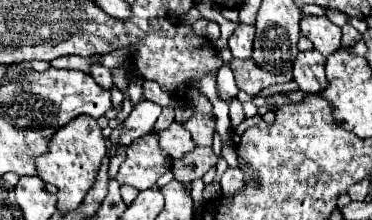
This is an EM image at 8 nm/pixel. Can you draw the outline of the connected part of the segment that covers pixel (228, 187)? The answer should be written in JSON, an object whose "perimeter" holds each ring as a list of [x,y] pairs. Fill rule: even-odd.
{"perimeter":[[[228,168],[220,180],[222,184],[222,194],[228,198],[228,196],[234,196],[238,194],[238,190],[242,190],[242,186],[246,186],[244,182],[244,174],[240,168]]]}

